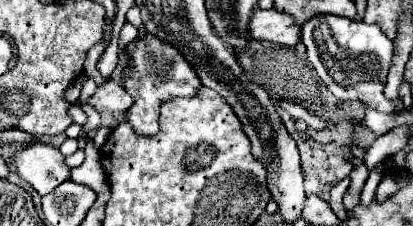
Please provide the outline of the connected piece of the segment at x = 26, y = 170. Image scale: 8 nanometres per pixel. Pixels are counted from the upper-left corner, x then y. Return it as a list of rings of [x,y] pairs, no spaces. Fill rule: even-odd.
[[[36,141],[16,153],[16,167],[20,179],[30,183],[40,195],[48,195],[52,189],[56,189],[62,181],[70,181],[70,167],[64,163],[64,155],[50,143]]]

